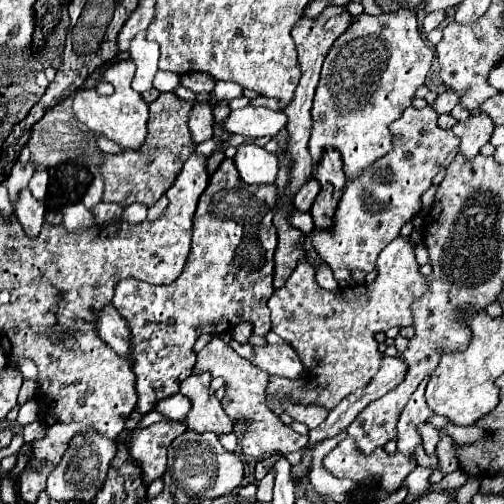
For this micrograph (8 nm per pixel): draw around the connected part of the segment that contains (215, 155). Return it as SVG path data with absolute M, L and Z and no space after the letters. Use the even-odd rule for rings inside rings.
M215 149L209 157L207 157L207 171L209 171L209 175L213 175L215 173L215 169L221 165L221 161L225 159L225 153L223 153L223 149Z

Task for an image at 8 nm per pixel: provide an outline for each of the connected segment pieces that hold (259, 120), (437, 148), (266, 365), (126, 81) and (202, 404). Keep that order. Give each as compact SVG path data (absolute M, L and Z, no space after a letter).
M247 105L243 109L231 111L223 127L229 133L245 137L275 137L287 125L287 115L283 111L273 111L267 107Z
M407 107L401 119L389 127L393 133L393 151L365 169L359 179L347 181L333 219L333 231L315 231L313 235L315 249L333 271L373 271L379 251L421 211L421 195L431 187L447 155L459 147L457 135L451 129L439 129L437 117L433 107Z
M289 345L255 347L251 363L267 371L269 375L281 375L287 379L299 379L301 375L305 375L305 365L301 363L297 351L293 351L293 347Z
M121 59L109 65L103 73L103 79L115 87L115 93L109 97L101 97L95 89L81 89L73 97L73 111L81 123L89 129L105 135L107 139L115 141L123 149L137 149L145 141L147 135L147 117L149 117L149 103L143 99L141 93L131 89L131 79L135 75L135 63L131 59Z
M195 373L189 375L181 383L181 393L189 397L191 401L191 411L187 415L187 429L205 433L211 431L215 435L225 435L233 431L233 421L229 415L225 415L221 401L213 395L211 387L211 375L209 373Z

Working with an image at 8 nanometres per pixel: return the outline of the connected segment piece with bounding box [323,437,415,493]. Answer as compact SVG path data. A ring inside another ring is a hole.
M345 437L335 449L331 449L325 457L325 469L331 471L335 477L347 477L353 479L357 483L361 483L361 479L369 477L369 475L377 475L379 481L375 483L375 487L383 487L387 493L395 493L401 487L401 481L405 479L405 475L409 475L409 471L415 467L415 461L405 457L403 453L395 453L395 455L387 455L381 447L377 447L377 451L373 451L371 455L361 455L353 443L351 437Z

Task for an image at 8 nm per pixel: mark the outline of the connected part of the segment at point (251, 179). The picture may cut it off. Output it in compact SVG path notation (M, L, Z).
M239 145L233 157L241 179L247 185L273 185L279 171L279 159L275 153L257 145Z

